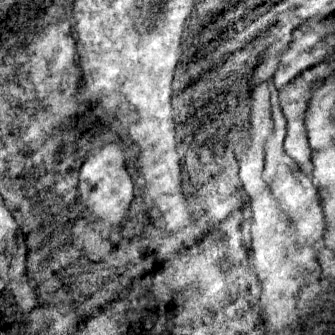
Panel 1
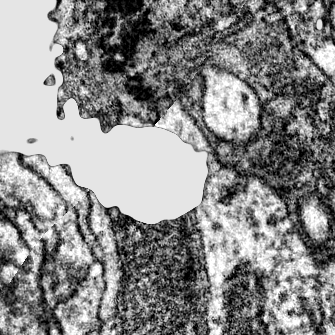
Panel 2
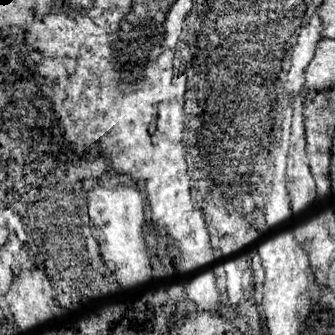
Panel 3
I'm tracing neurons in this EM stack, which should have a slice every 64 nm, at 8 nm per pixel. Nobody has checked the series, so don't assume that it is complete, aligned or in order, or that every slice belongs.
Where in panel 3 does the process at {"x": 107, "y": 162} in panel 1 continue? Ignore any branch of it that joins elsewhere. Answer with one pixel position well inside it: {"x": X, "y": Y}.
{"x": 115, "y": 215}

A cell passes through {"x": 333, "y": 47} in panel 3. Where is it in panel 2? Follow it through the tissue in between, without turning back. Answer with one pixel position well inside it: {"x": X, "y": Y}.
{"x": 75, "y": 315}

